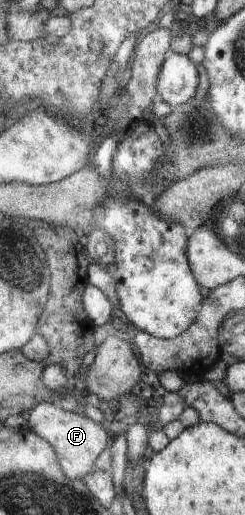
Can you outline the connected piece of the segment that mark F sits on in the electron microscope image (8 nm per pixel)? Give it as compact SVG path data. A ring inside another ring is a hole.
M41 402L29 415L29 427L54 444L63 469L71 479L85 480L98 469L97 459L111 439L107 433L109 430L103 424L90 419L87 414L67 411L53 402Z

